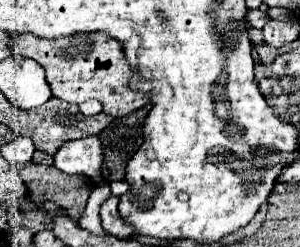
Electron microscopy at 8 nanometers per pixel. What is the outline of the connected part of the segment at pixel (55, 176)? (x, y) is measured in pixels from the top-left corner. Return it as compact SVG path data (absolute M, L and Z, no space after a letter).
M20 164L16 166L18 174L22 176L30 198L36 202L52 200L68 210L68 216L78 222L82 216L88 196L94 190L94 182L86 176L70 176L54 166L40 166L40 164Z

